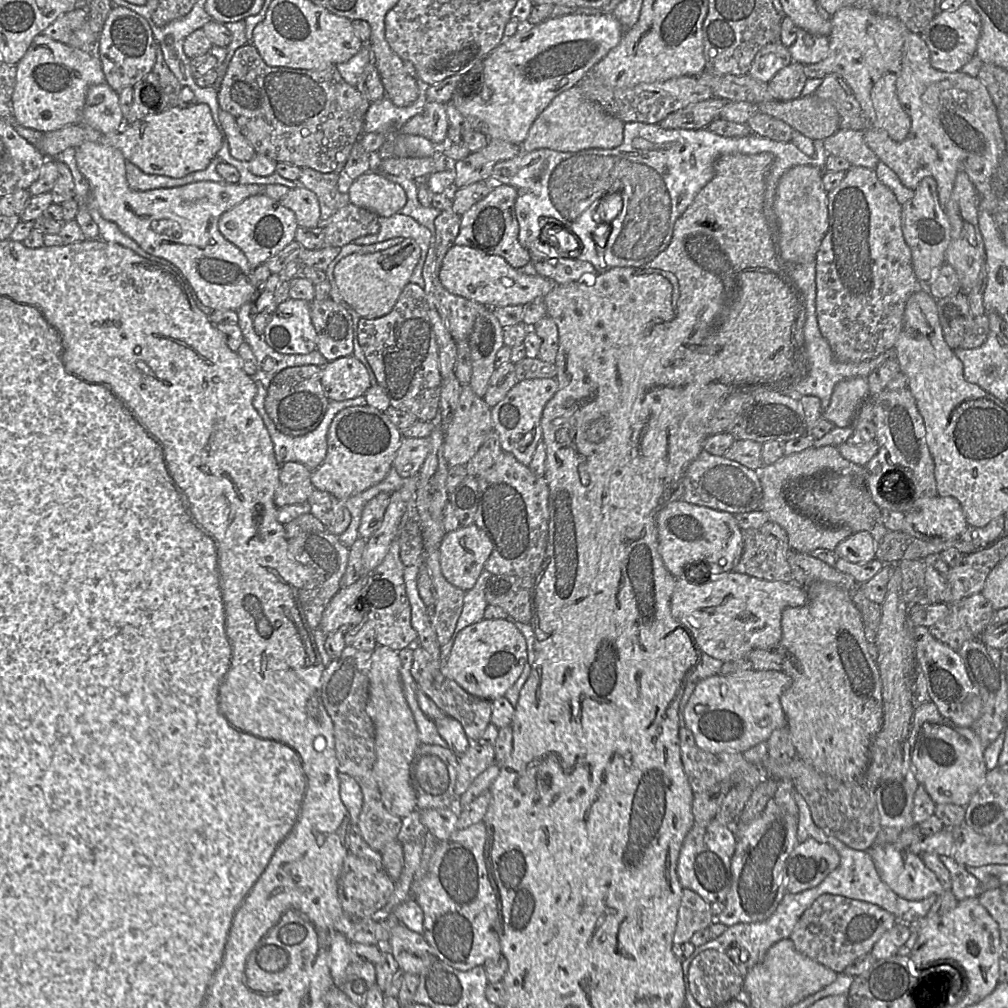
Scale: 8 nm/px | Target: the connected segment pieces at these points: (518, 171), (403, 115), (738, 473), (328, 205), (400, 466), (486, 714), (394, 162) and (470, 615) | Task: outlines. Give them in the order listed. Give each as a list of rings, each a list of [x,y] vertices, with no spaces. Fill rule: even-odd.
[[[629,122],[624,124],[623,143],[611,149],[584,149],[578,152],[559,152],[541,148],[532,152],[520,153],[516,157],[497,163],[490,178],[503,185],[509,185],[517,190],[515,215],[519,223],[519,242],[531,249],[538,257],[557,258],[569,257],[591,263],[595,270],[604,272],[612,267],[642,267],[652,261],[669,245],[673,228],[677,219],[693,202],[697,193],[713,178],[714,162],[727,154],[758,154],[771,153],[774,161],[769,169],[765,183],[764,204],[766,215],[772,213],[775,193],[781,177],[794,166],[811,165],[823,168],[830,156],[825,151],[822,141],[816,141],[813,156],[804,154],[791,142],[779,142],[768,138],[749,134],[743,137],[725,137],[707,128],[704,129],[664,129],[659,124]],[[613,193],[620,193],[623,206],[615,217],[608,218],[607,211],[602,209],[604,200]],[[555,223],[561,225],[567,237],[566,230],[571,233],[571,244],[574,239],[577,247],[572,251],[559,251],[553,242],[542,240],[545,226]]]
[[[404,61],[403,66],[406,73],[414,79],[417,85],[417,99],[405,107],[396,106],[385,97],[371,103],[364,117],[363,134],[385,132],[387,130],[399,131],[409,119],[423,111],[427,103],[426,92],[430,85],[417,76],[410,62]]]
[[[702,450],[685,470],[680,499],[690,504],[738,515],[760,509],[762,494],[758,471]]]
[[[301,168],[298,185],[315,193],[318,198],[321,219],[327,219],[337,210],[350,204],[349,195],[339,191],[339,173],[321,173]]]
[[[430,437],[403,438],[392,467],[403,480],[413,477],[422,467],[431,449]]]
[[[442,677],[439,691],[446,715],[457,720],[471,742],[477,742],[491,721],[492,700],[466,692],[455,681]]]
[[[386,157],[379,166],[381,172],[413,180],[423,180],[431,174],[448,170],[445,158]]]
[[[483,571],[478,577],[475,585],[466,592],[463,600],[461,615],[457,621],[455,635],[463,628],[481,621],[484,611],[488,606],[485,598],[485,586],[487,580],[493,575]]]

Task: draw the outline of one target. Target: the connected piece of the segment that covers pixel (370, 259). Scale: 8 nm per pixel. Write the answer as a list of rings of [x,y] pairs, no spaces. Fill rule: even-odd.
[[[404,238],[399,244],[379,252],[351,254],[344,257],[335,265],[333,272],[340,301],[360,318],[379,318],[388,314],[396,304],[403,288],[410,282],[410,277],[421,258],[422,251],[422,245],[411,238]]]

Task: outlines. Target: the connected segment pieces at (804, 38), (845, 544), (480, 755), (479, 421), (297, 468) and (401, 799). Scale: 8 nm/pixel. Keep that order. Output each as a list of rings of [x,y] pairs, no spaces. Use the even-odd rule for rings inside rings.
[[[798,28],[795,42],[788,47],[793,61],[802,65],[816,64],[828,54],[828,37],[814,35]]]
[[[869,532],[852,533],[848,538],[837,545],[831,552],[835,558],[845,559],[856,564],[864,564],[875,560],[876,546]]]
[[[472,743],[462,755],[459,755],[459,768],[455,785],[456,798],[461,796],[474,779],[493,763],[495,763],[493,745]]]
[[[465,384],[445,432],[442,456],[448,467],[468,463],[491,431],[491,407]]]
[[[289,461],[280,465],[275,506],[279,508],[306,502],[314,489],[310,475],[311,471],[302,463]]]
[[[378,645],[371,652],[370,662],[366,712],[375,726],[374,775],[385,808],[391,814],[403,818],[418,809],[410,773],[415,752],[421,742],[413,714],[403,694],[398,651]]]

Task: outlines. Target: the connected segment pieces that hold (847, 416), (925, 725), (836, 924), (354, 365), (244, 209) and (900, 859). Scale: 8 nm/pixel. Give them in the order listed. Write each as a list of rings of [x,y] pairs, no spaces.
[[[855,377],[836,385],[822,417],[834,427],[852,427],[861,405],[869,398],[868,379]]]
[[[931,701],[916,705],[907,741],[919,786],[927,791],[937,805],[956,804],[965,807],[985,782],[988,773],[984,759],[985,746],[972,727],[955,725],[942,716]]]
[[[824,894],[803,913],[789,939],[798,952],[839,974],[858,957],[870,953],[875,943],[897,922],[894,914],[875,904]]]
[[[353,354],[324,365],[321,383],[330,401],[343,401],[363,396],[372,386],[368,367]]]
[[[262,193],[250,196],[233,206],[218,221],[220,233],[245,254],[252,269],[265,264],[293,242],[297,228],[294,212]]]
[[[873,844],[868,852],[881,879],[903,899],[919,901],[931,895],[939,897],[951,888],[949,871],[937,854],[916,854],[892,844]]]

